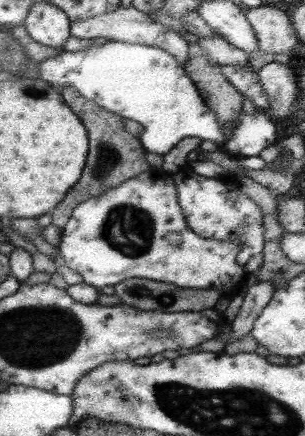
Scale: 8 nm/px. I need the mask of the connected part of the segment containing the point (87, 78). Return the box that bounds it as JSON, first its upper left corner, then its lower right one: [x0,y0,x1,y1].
[36,40,279,158]

